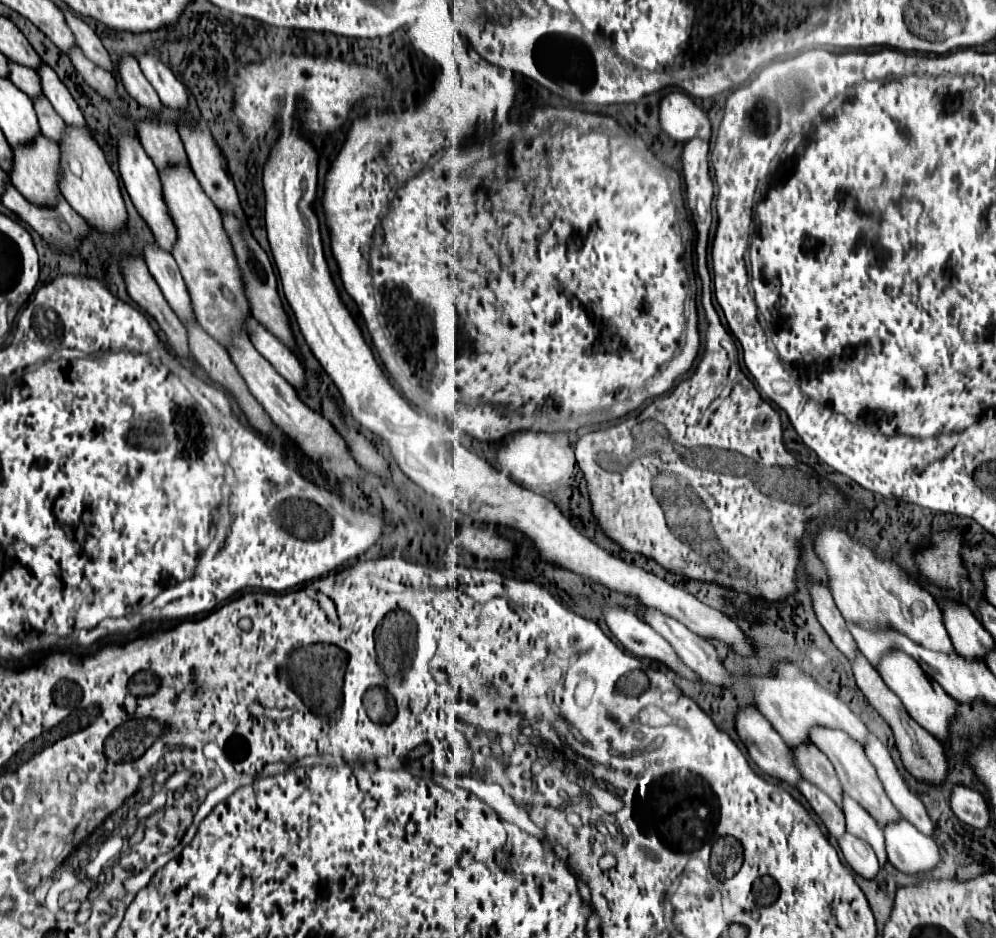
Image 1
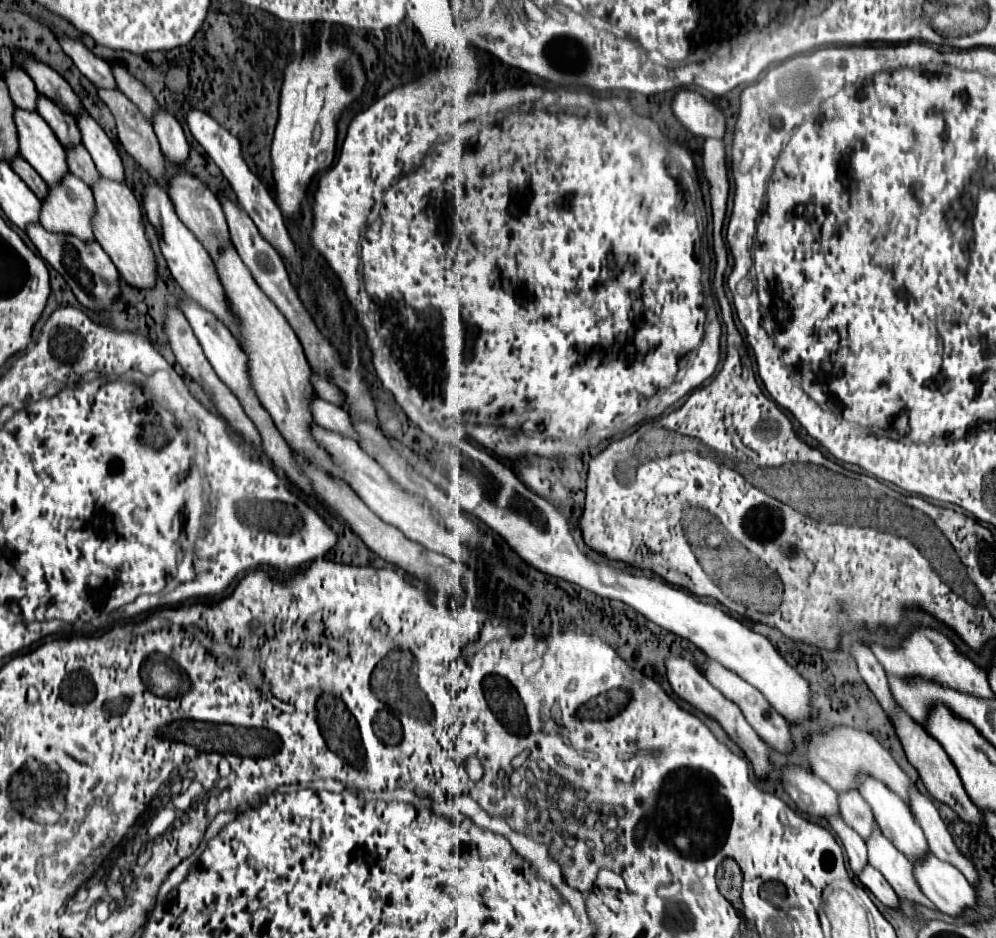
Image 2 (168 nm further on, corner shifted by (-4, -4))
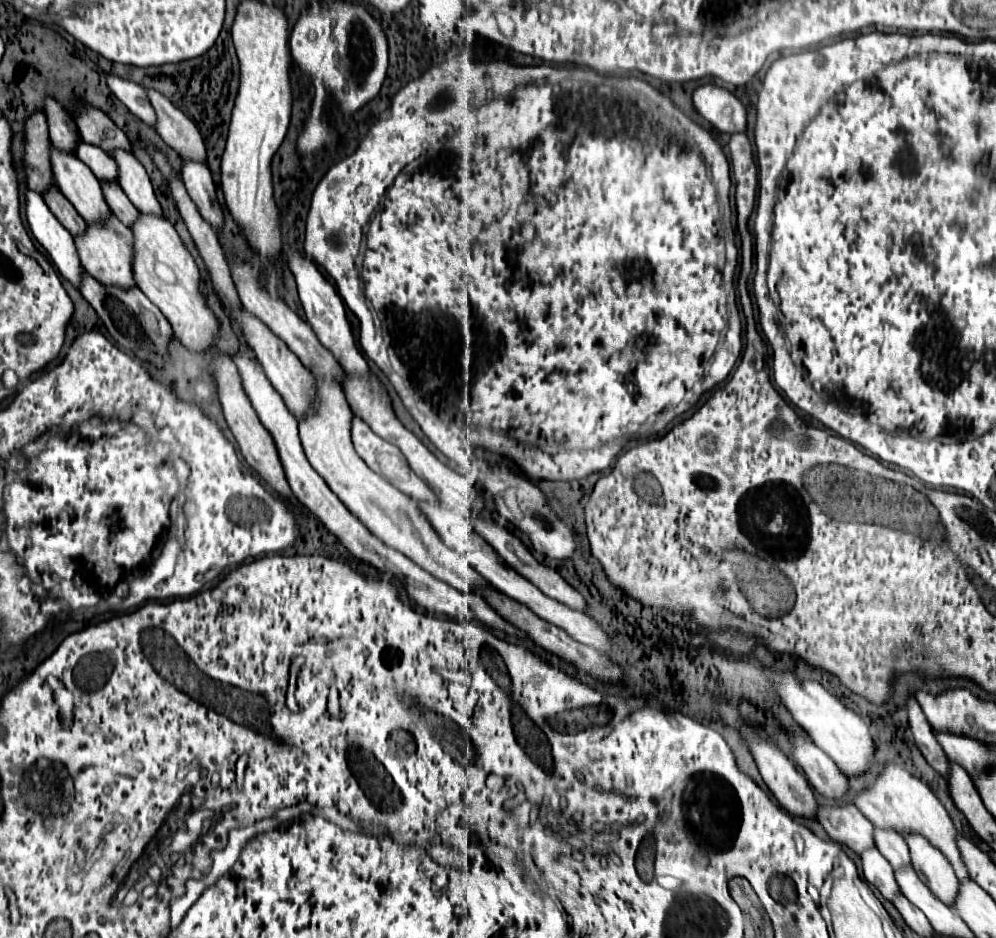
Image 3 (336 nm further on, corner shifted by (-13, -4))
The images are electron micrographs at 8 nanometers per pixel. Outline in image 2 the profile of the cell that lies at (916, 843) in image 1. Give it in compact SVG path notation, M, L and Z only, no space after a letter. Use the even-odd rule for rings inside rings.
M927 855L915 863L915 879L923 893L947 915L961 917L967 907L977 905L977 893L951 863Z

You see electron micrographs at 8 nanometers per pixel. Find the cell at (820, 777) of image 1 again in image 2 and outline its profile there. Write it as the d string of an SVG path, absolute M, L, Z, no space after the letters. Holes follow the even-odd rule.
M845 793L845 795L839 795L839 805L841 805L843 821L867 841L877 829L877 823L865 799L859 793Z

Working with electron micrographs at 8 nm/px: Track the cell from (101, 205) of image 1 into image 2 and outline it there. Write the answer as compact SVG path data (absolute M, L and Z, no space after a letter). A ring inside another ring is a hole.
M101 177L97 185L93 187L95 203L97 203L97 215L93 219L93 229L97 243L105 249L105 253L115 263L121 279L135 287L135 289L153 289L157 283L157 261L153 247L145 235L143 225L143 207L139 199L133 195L133 191L125 183L117 183L111 179Z

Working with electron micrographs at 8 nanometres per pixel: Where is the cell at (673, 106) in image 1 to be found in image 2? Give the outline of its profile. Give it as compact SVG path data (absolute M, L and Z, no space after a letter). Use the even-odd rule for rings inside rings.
M679 91L673 99L673 113L681 121L681 125L693 135L719 139L725 135L723 111L697 91Z

